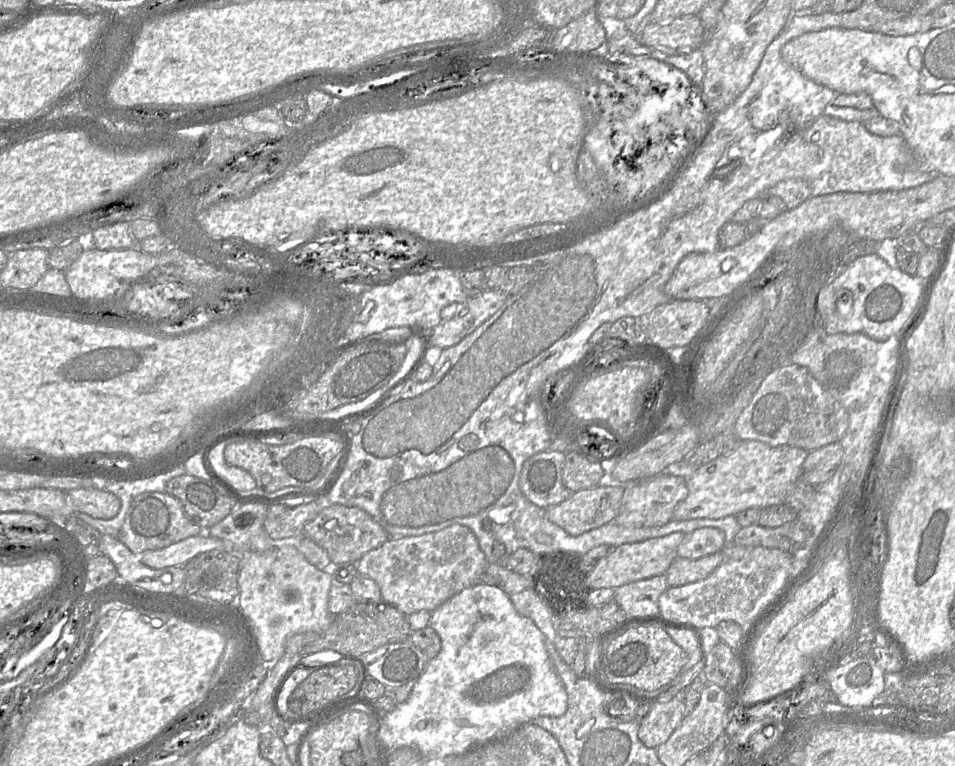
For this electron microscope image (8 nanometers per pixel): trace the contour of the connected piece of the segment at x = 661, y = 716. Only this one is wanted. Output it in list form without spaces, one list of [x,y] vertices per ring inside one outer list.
[[[676,698],[665,703],[652,704],[648,714],[639,723],[638,737],[648,748],[656,749],[665,743],[684,718],[684,704]]]

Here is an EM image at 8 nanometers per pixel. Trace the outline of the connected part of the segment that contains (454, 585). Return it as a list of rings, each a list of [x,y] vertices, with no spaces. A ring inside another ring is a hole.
[[[459,524],[420,536],[391,537],[380,547],[366,553],[356,563],[358,575],[372,579],[381,591],[382,600],[405,615],[411,615],[420,610],[434,611],[452,596],[480,583],[488,565],[489,562],[473,532]]]

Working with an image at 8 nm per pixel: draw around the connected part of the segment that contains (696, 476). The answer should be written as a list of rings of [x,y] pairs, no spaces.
[[[743,441],[734,451],[702,465],[685,478],[688,496],[676,507],[673,519],[721,519],[749,508],[784,504],[791,488],[800,479],[809,452],[794,446],[773,447],[760,441]]]

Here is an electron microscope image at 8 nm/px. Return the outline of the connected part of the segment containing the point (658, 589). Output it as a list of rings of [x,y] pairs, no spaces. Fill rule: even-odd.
[[[665,574],[620,586],[614,590],[614,601],[627,616],[658,616],[658,600],[668,588]]]

